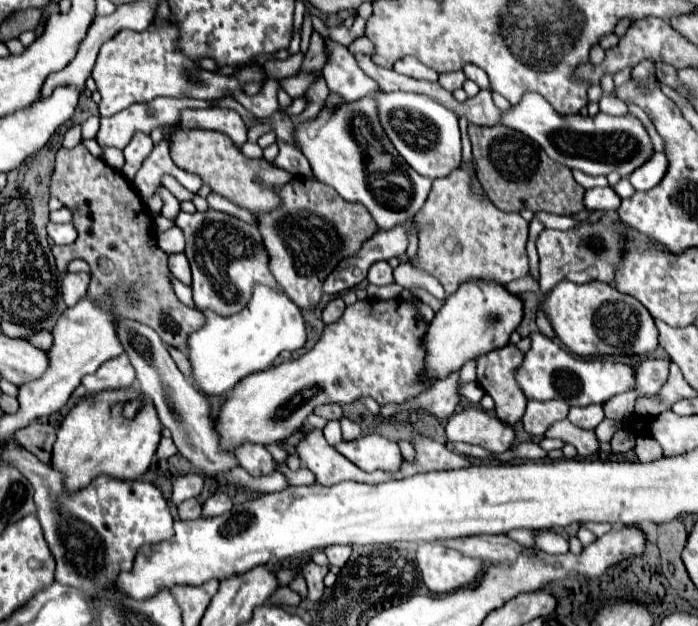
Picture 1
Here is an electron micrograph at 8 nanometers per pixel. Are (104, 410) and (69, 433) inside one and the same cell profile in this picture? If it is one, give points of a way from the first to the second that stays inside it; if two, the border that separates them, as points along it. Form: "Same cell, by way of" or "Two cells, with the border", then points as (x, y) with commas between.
Same cell, by way of (86, 421)

